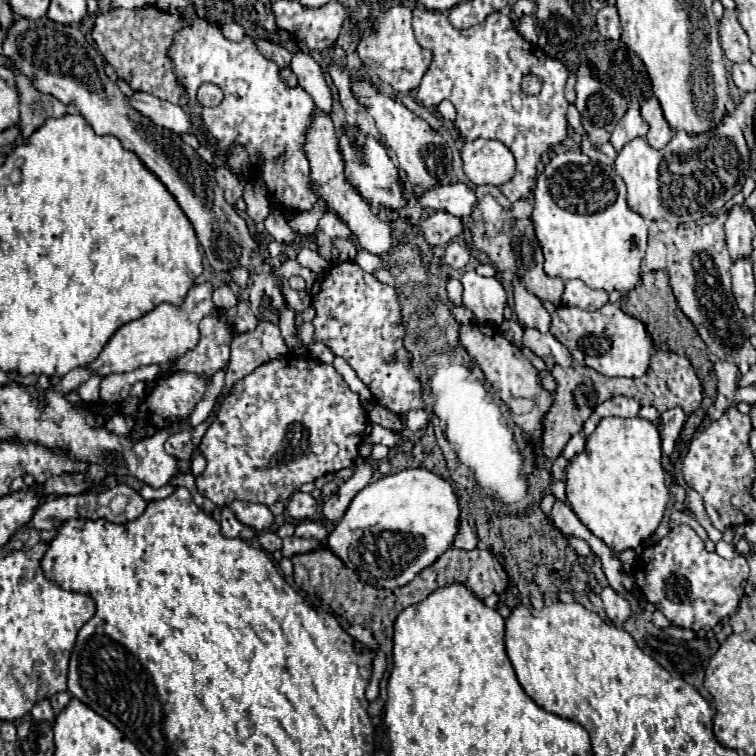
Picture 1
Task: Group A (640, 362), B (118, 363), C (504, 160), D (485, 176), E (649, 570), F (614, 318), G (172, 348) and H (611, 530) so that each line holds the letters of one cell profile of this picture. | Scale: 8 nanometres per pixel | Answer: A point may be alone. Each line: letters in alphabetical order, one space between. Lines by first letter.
A F
B G
C D
E
H

